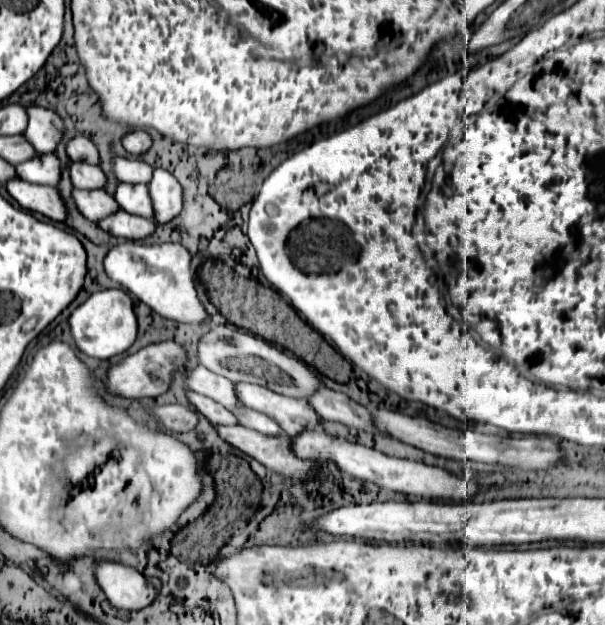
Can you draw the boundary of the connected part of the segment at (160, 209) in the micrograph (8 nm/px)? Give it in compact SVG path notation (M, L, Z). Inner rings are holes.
M154 169L154 175L148 183L154 217L152 221L162 225L174 219L182 209L182 187L176 177L164 169Z

